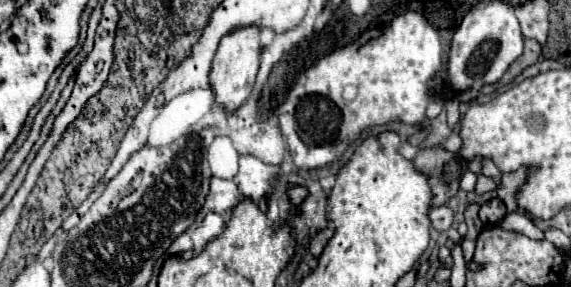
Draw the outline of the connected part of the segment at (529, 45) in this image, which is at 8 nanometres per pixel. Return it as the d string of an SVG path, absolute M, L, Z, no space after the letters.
M526 40L524 42L524 54L506 70L506 74L504 74L506 80L504 82L512 82L524 68L532 66L538 60L538 56L540 56L540 44L534 42L534 40Z

